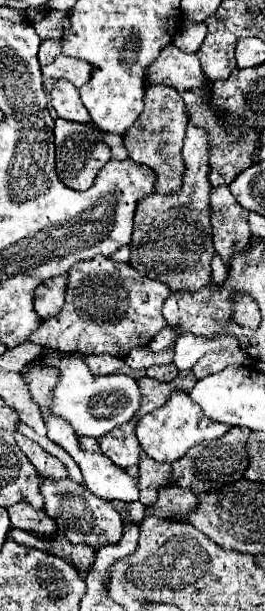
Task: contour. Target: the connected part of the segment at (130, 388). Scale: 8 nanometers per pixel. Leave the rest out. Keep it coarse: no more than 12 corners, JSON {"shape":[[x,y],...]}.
{"shape":[[41,354],[59,370],[49,414],[77,436],[129,422],[141,390],[125,374],[95,376],[81,354]]}

